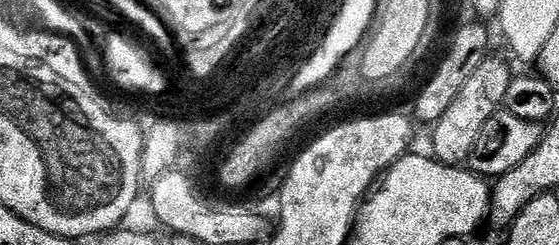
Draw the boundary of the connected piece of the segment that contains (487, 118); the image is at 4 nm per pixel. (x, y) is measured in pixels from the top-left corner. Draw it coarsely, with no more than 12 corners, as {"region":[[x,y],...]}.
{"region":[[503,59],[477,65],[433,124],[434,158],[463,165],[503,107]]}

